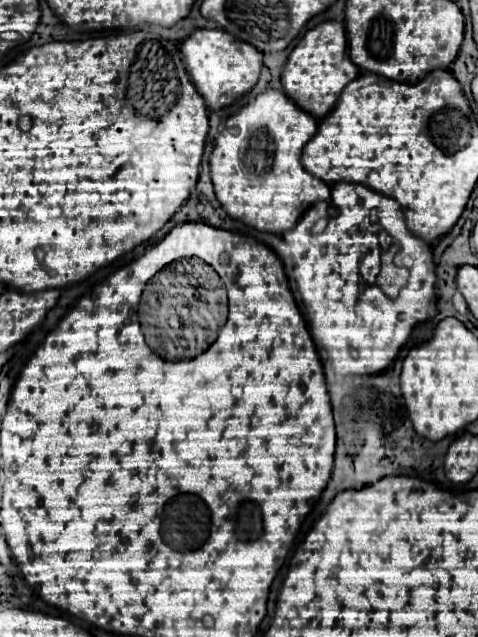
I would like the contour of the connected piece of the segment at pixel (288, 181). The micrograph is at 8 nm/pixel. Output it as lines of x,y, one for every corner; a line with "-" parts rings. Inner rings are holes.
274,89
260,93
240,113
232,115
218,135
210,157
210,175
222,209
248,227
282,233
292,229
302,213
308,211
302,207
330,199
330,187
310,175
300,161
302,147
316,131
318,121

